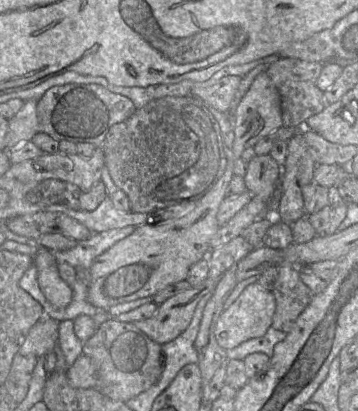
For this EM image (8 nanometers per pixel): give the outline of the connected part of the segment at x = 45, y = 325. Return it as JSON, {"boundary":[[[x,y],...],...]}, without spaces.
{"boundary":[[[51,317],[42,318],[30,330],[20,354],[45,358],[58,345],[58,339],[59,322]]]}

